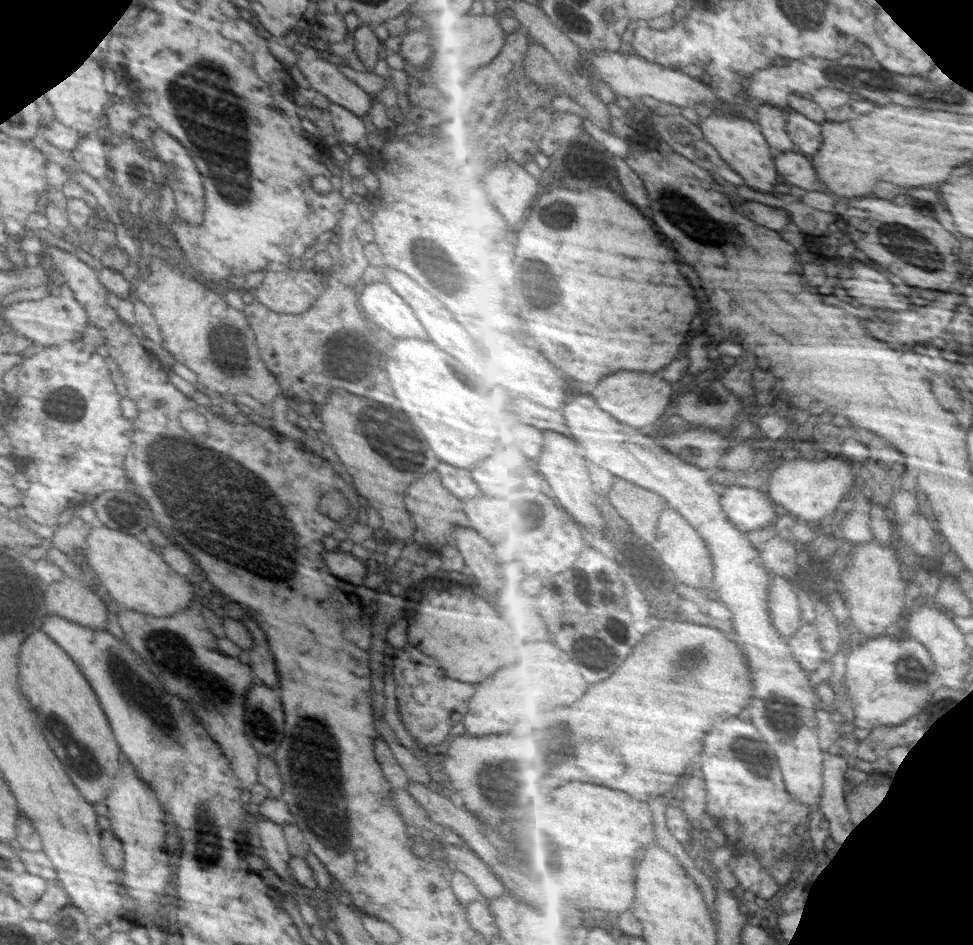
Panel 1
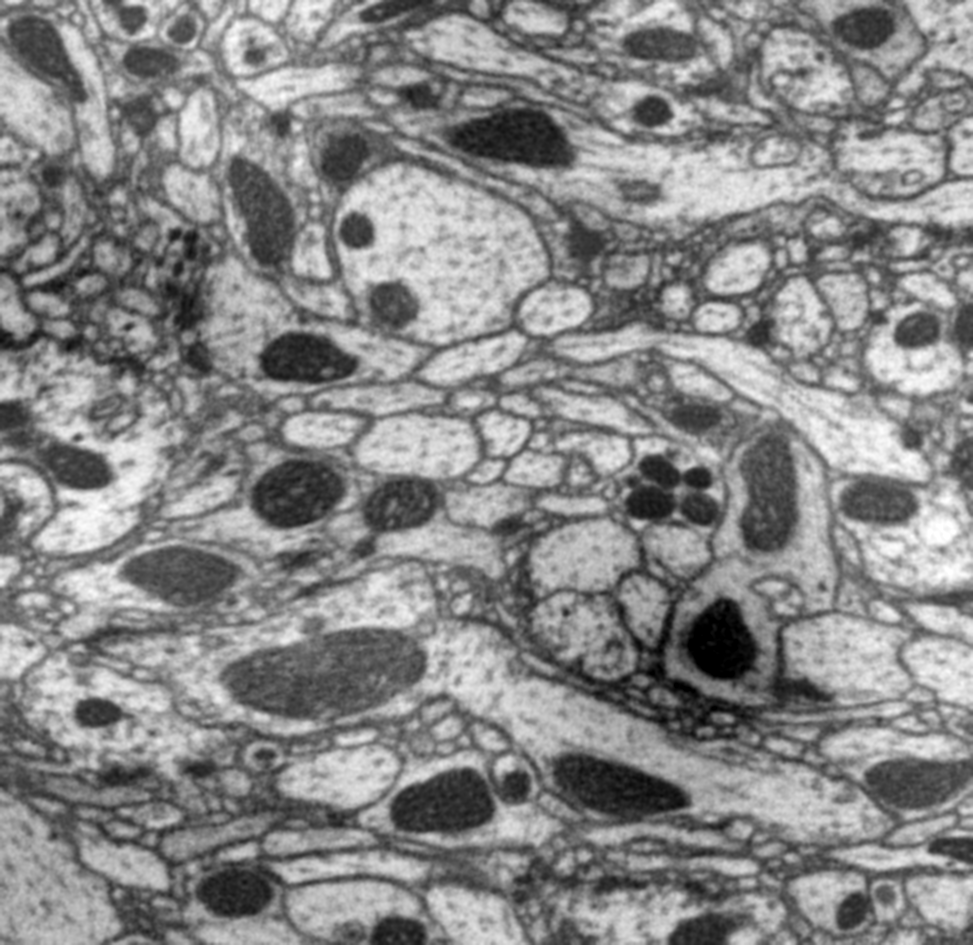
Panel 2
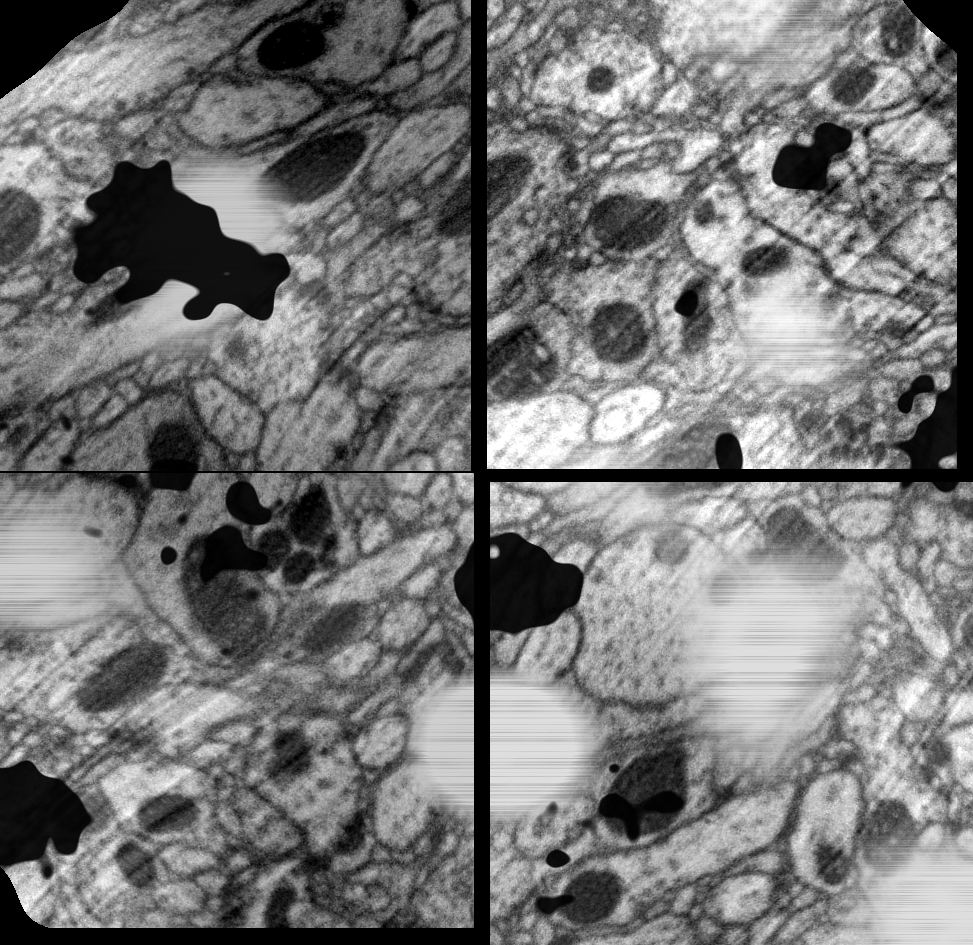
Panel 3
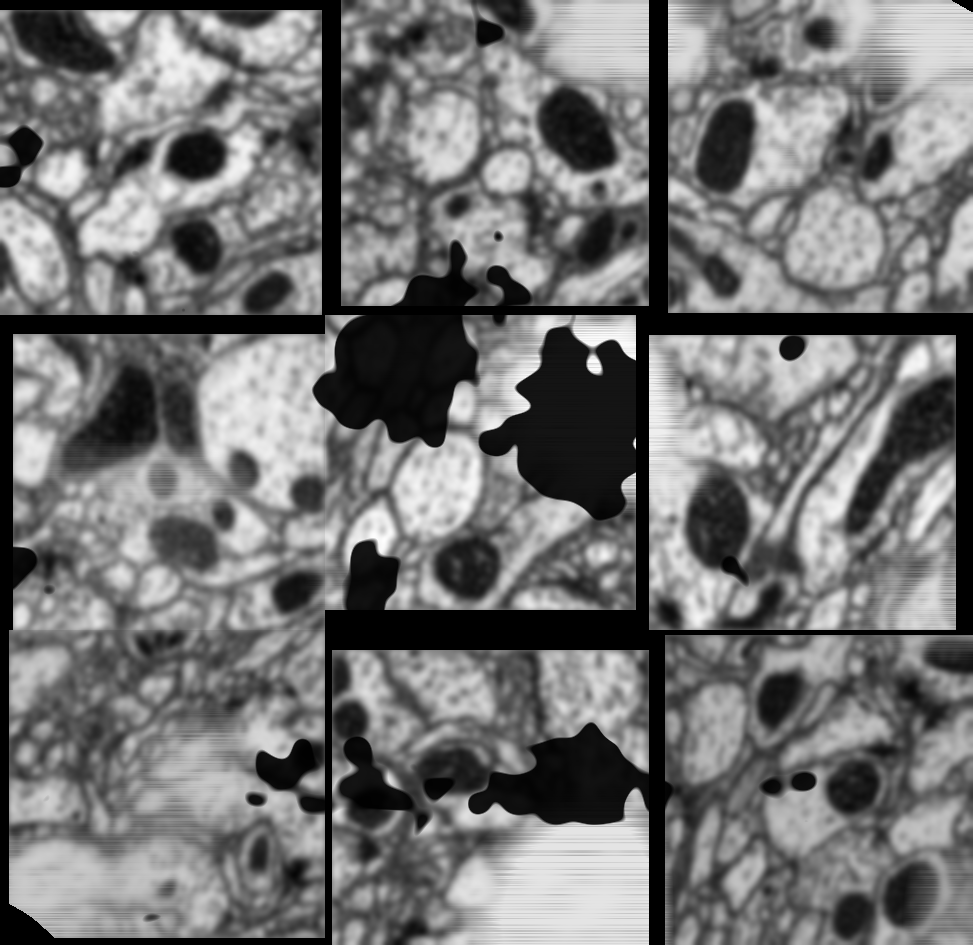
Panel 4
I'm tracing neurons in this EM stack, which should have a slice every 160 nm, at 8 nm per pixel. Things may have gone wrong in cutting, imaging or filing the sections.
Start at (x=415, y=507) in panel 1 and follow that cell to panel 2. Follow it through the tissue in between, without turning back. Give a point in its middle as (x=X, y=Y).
(x=490, y=506)

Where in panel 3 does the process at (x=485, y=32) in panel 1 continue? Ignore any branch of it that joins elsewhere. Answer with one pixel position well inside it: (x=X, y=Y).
(x=914, y=606)

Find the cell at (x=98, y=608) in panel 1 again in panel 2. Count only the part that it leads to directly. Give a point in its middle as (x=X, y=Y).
(x=291, y=843)

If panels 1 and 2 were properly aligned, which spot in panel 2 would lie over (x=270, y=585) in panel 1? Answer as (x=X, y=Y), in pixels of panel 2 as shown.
(x=421, y=684)

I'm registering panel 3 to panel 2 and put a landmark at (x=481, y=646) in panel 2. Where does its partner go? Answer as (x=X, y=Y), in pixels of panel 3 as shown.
(x=361, y=282)

